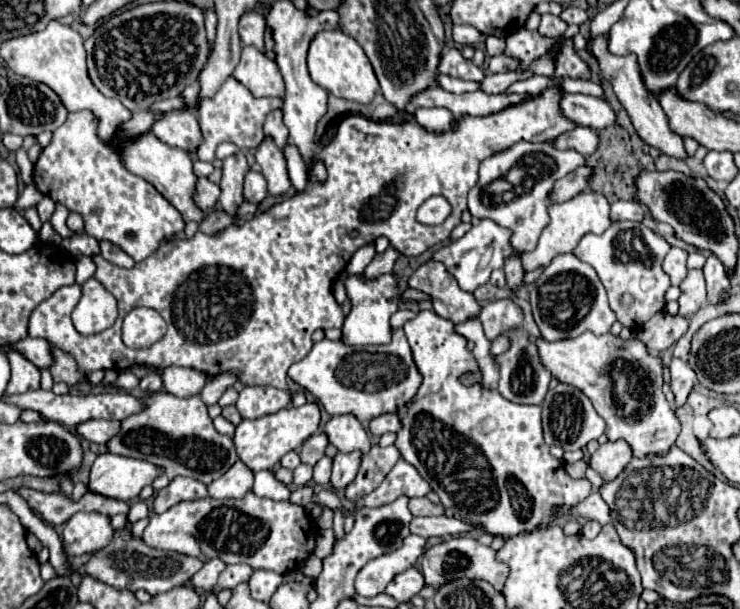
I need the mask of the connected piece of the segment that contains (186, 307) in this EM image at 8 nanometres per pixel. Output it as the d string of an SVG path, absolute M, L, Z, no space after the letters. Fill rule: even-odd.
M517 29L517 33L511 33L507 37L505 55L515 57L519 61L519 71L525 71L533 61L551 53L555 45L557 45L557 53L553 57L555 73L551 75L555 85L547 87L539 95L529 95L523 101L509 105L499 113L491 113L487 117L461 115L461 119L447 131L433 133L415 121L377 123L361 115L345 117L339 123L333 141L327 147L323 147L323 151L317 155L325 163L329 173L323 185L309 183L307 191L285 199L283 203L271 207L267 213L255 215L243 227L231 225L221 235L205 235L197 231L195 237L191 239L173 237L161 243L153 255L135 263L133 269L121 269L117 265L107 263L101 255L95 255L93 257L97 265L95 277L119 303L119 317L115 325L103 333L87 337L73 327L71 311L81 295L81 285L75 283L57 289L49 299L41 301L33 309L29 317L29 335L47 339L51 345L73 355L79 363L79 369L85 373L97 369L121 371L131 365L143 365L143 363L155 367L181 365L203 371L207 375L233 371L239 373L239 381L245 385L271 385L287 391L287 371L293 363L299 363L311 351L313 347L311 335L317 329L325 331L331 327L343 327L345 317L341 307L333 299L331 285L339 277L341 269L347 267L351 255L359 247L373 243L379 235L385 235L391 241L391 245L399 249L403 255L415 257L427 251L429 247L447 241L451 229L461 223L461 213L463 209L467 209L467 193L479 181L479 165L483 159L497 155L519 141L529 141L529 143L553 141L559 135L577 127L561 111L563 91L557 85L565 77L569 79L591 77L591 69L573 49L573 41L565 37L545 37L539 31ZM431 195L443 195L453 207L445 223L435 227L421 225L415 219L417 207ZM351 229L357 231L357 237L349 237ZM137 307L155 309L169 325L165 337L149 349L127 349L121 343L121 323L125 315Z

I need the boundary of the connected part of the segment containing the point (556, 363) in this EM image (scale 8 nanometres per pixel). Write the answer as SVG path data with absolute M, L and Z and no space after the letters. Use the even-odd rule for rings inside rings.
M585 331L583 335L573 337L573 339L547 341L543 337L537 337L533 343L537 345L543 367L547 371L551 371L551 375L559 383L573 385L591 399L595 411L607 423L605 435L609 437L609 441L625 439L633 447L633 455L637 455L637 457L643 457L647 453L667 453L669 447L675 443L675 439L681 431L681 425L661 389L663 387L663 359L659 355L649 353L643 341L621 339L619 335L613 335L613 333L595 335L591 331Z

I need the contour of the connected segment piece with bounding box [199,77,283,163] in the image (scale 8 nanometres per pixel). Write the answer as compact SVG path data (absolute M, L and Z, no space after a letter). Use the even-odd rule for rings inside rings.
M229 77L221 89L217 91L217 95L209 101L203 101L199 107L199 121L201 121L201 131L205 137L205 145L201 145L199 149L199 159L201 161L213 161L215 149L219 143L229 141L239 145L241 149L251 149L257 147L263 139L263 121L265 117L275 111L281 109L283 101L281 99L265 99L265 97L255 97L251 95L251 91L241 85L235 77Z

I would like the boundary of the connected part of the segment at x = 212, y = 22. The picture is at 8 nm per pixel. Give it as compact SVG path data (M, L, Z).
M213 9L205 11L205 27L207 27L207 37L209 37L209 45L213 45L215 41L215 25L217 25L217 17Z

